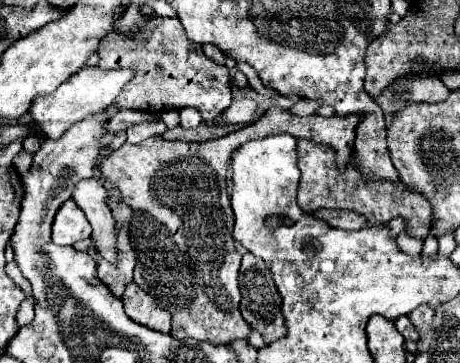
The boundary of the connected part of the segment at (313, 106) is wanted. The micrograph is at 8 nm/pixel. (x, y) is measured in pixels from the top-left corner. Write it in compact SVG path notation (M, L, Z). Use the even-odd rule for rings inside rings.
M298 100L290 112L292 114L298 114L298 116L308 116L308 114L314 114L318 108L322 106L322 102L310 102L310 100Z

